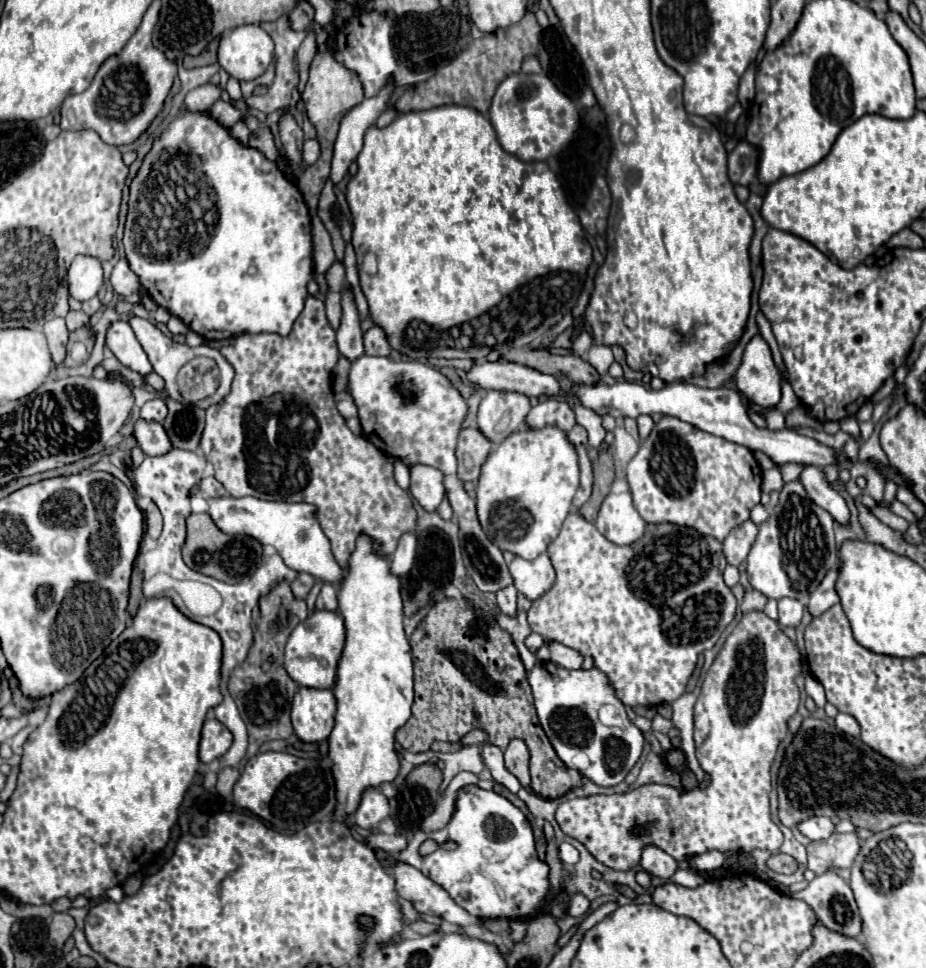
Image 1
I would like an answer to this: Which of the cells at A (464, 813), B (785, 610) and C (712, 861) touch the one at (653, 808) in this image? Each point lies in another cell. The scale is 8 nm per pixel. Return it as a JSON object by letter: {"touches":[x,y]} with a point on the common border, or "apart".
{"A":"apart","B":{"touches":[779,624]},"C":{"touches":[711,849]}}

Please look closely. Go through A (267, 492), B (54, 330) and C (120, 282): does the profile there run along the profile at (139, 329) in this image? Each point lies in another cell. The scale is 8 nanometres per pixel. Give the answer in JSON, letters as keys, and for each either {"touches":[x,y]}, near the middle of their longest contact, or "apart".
{"A":{"touches":[231,380]},"B":"apart","C":"apart"}

